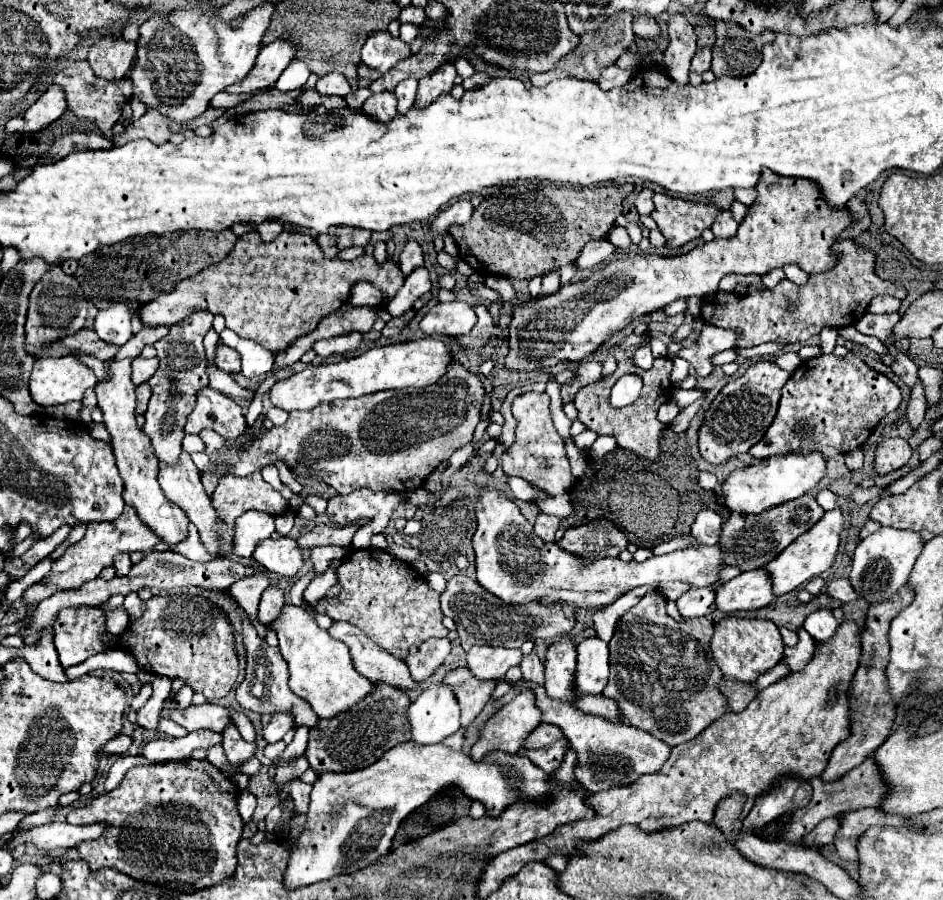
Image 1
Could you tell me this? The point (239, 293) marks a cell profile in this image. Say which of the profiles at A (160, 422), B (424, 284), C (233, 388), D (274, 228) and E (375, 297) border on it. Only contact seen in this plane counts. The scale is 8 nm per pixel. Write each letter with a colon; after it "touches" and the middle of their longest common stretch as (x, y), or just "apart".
A: touches (191, 314)
B: touches (397, 291)
C: apart
D: touches (266, 241)
E: touches (369, 283)

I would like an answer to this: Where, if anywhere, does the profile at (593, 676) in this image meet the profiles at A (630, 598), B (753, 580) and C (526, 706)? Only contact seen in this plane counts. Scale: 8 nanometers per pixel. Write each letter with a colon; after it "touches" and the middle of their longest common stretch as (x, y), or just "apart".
A: touches (600, 639)
B: apart
C: apart

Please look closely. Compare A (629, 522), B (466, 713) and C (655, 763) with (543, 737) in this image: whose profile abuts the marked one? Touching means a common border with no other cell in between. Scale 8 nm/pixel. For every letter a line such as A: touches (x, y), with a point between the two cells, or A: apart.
A: apart
B: apart
C: touches (556, 726)

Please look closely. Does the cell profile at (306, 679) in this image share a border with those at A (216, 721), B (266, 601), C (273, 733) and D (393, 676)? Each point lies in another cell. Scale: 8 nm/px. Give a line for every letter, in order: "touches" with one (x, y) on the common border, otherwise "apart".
A: apart
B: touches (276, 615)
C: apart
D: touches (351, 658)

